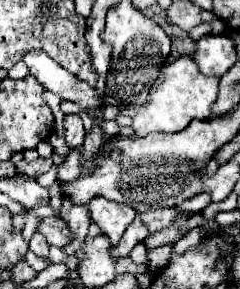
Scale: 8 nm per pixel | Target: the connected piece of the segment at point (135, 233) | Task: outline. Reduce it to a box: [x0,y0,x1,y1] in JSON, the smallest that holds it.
[109,215,149,259]

